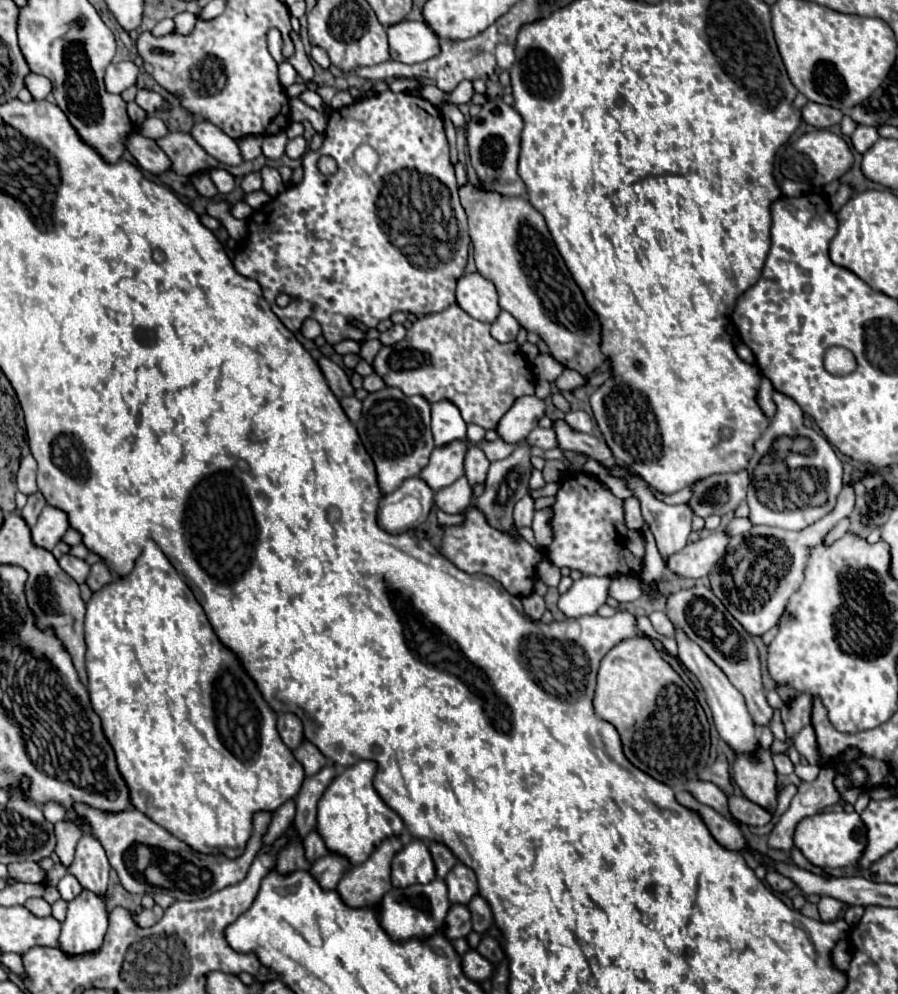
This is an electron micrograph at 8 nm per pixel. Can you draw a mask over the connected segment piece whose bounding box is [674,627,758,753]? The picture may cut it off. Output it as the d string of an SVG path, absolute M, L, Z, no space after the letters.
M676 627L676 635L674 635L676 643L678 643L678 659L686 665L688 671L692 671L700 683L702 683L702 689L706 693L706 701L712 709L712 715L714 715L714 723L716 723L716 729L720 733L720 737L738 753L750 753L756 745L758 745L758 739L756 739L756 725L752 721L752 717L748 715L748 709L746 709L746 703L744 703L744 697L740 695L740 691L728 681L728 677L722 673L722 669L718 669L718 665L714 665L714 661L710 661L710 657L706 657L706 653L702 653L702 647L696 645L694 641L690 641L690 637L686 637L686 633L682 633L682 629Z

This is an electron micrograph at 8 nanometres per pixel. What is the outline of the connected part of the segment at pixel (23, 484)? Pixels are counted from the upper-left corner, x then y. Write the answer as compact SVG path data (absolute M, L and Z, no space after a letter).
M28 455L20 461L20 469L16 473L16 483L18 483L18 491L22 491L24 495L32 495L38 491L38 487L36 487L36 461L32 455Z

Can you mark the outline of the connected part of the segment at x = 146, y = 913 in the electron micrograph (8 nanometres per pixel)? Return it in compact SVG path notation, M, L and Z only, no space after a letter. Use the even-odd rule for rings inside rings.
M154 905L154 907L150 907L150 909L144 909L144 911L136 917L136 921L138 921L140 927L152 927L154 923L160 921L162 913L164 913L162 907L160 907L160 905Z

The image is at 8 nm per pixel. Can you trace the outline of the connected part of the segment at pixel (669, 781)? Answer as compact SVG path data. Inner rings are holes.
M648 637L620 641L606 653L598 671L594 709L618 729L624 755L674 791L682 791L710 759L710 723L702 705Z

